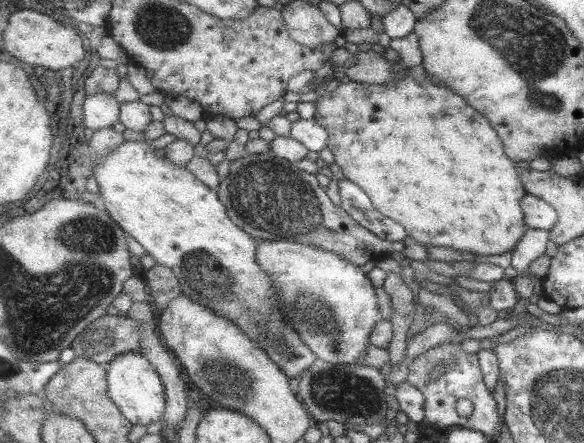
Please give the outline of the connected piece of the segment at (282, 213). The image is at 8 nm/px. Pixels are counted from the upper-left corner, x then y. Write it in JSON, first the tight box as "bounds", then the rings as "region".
{"bounds":[219,152,429,268],"region":[[[249,152],[230,165],[229,173],[220,183],[219,195],[229,217],[253,237],[321,247],[364,268],[395,251],[421,262],[429,259],[426,245],[410,239],[398,242],[381,239],[351,217],[343,206],[333,205],[325,190],[315,174],[301,171],[296,162],[277,158],[273,152]]]}

